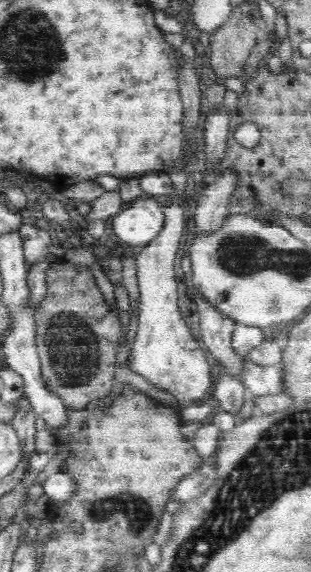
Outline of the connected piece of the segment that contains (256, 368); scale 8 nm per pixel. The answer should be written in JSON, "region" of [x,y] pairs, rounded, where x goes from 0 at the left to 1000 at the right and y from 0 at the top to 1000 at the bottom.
{"region":[[[785,626],[781,670],[810,691],[907,691],[907,645],[900,638],[823,638]]]}

